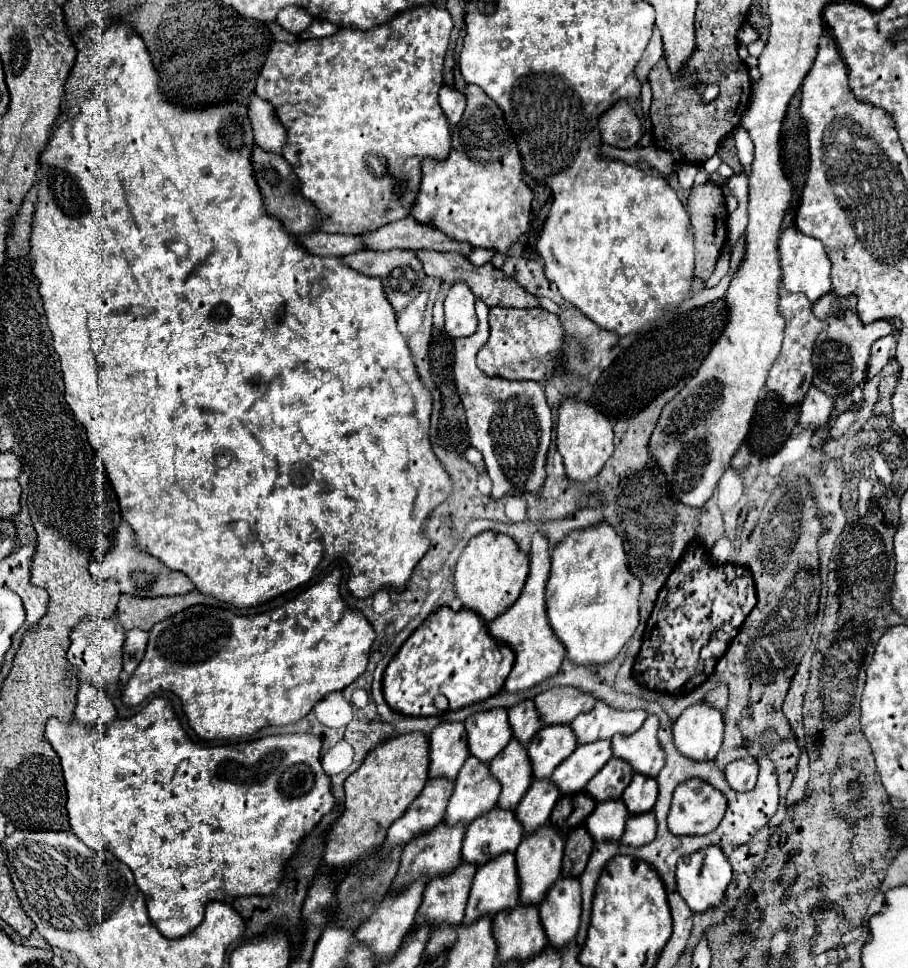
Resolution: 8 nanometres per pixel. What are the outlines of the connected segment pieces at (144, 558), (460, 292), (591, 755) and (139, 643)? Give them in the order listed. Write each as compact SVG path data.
M120 523L112 539L112 545L104 553L104 557L98 561L92 561L90 573L94 579L100 579L100 581L114 579L120 585L120 591L132 597L168 597L168 595L186 595L194 591L194 585L186 575L180 575L178 571L168 569L160 559L146 555L134 547L134 533L130 531L128 523Z
M454 283L444 301L446 333L452 337L468 337L476 331L476 297L466 283Z
M604 739L598 743L578 745L576 751L556 767L552 781L560 787L562 795L582 791L586 783L600 771L612 757L612 741Z
M126 631L126 639L124 639L124 671L128 675L142 661L146 645L148 645L148 633L146 631Z

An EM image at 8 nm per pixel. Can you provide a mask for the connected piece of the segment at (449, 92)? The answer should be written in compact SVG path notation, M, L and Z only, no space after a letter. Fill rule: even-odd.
M444 85L440 89L440 107L448 119L448 125L450 129L456 127L456 123L462 119L462 113L464 113L464 107L466 107L466 95Z

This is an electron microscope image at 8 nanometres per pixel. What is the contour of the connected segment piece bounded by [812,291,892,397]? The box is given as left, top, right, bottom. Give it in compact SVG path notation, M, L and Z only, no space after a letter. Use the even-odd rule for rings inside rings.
M834 291L822 295L814 305L814 315L826 323L826 331L822 331L814 345L814 385L824 389L830 397L840 397L850 393L856 385L860 385L866 377L870 347L884 335L890 335L892 325L886 319L876 319L872 323L862 323L856 313L856 295L840 297Z

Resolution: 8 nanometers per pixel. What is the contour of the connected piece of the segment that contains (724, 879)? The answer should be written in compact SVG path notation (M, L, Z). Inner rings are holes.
M704 847L692 855L686 855L678 861L678 871L676 871L676 881L678 881L678 893L682 899L688 903L688 907L694 913L704 913L710 907L716 907L722 903L724 893L732 881L732 869L730 861L724 857L720 847Z

